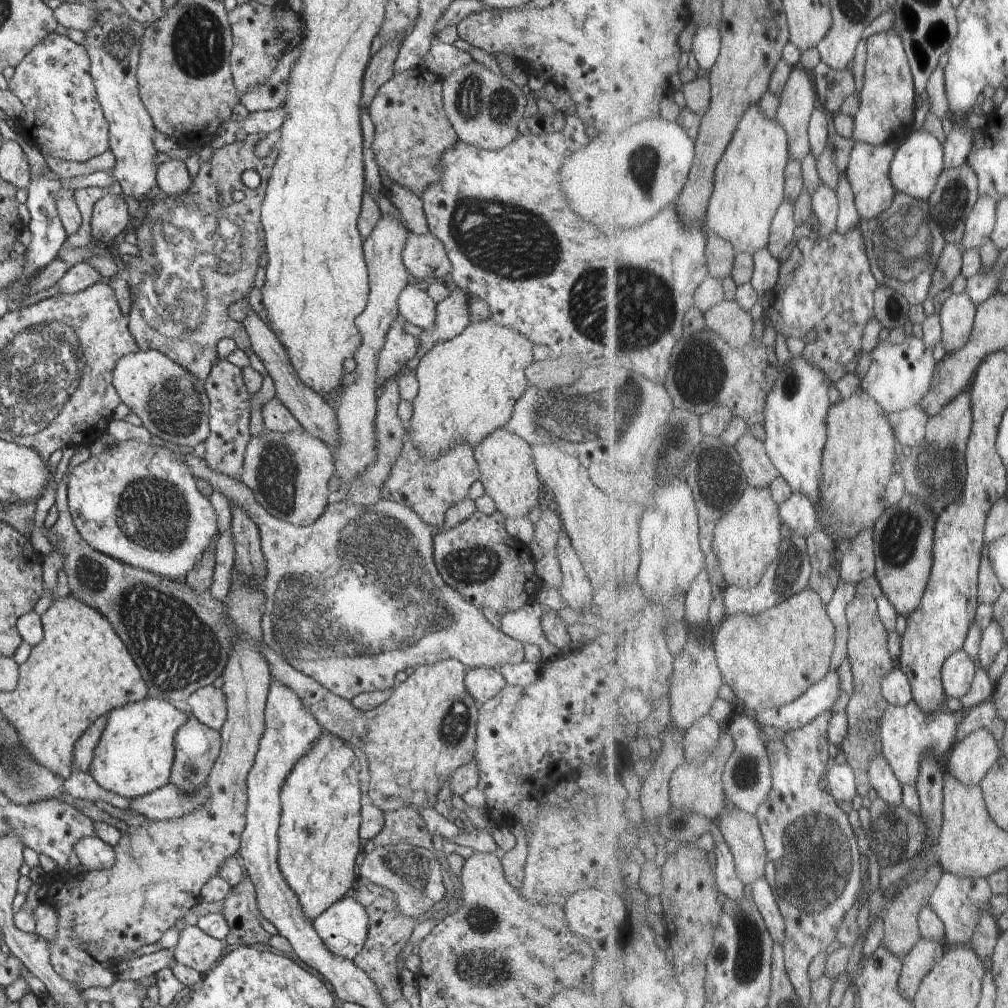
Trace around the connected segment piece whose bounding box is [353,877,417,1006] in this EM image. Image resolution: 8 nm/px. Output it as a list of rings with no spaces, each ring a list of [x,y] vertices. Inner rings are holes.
[[[357,877],[354,884],[355,895],[353,896],[369,915],[369,929],[367,939],[362,951],[356,956],[354,962],[361,968],[361,973],[376,985],[380,996],[386,998],[386,1004],[394,1004],[402,995],[401,970],[396,965],[398,953],[406,946],[412,931],[416,929],[416,920],[411,916],[398,911],[398,894],[376,883],[370,883],[368,879]]]

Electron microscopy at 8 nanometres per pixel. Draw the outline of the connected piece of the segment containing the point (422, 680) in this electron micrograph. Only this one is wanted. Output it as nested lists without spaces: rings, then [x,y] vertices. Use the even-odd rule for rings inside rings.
[[[444,659],[443,661],[422,665],[415,668],[415,671],[404,680],[403,683],[397,684],[393,688],[393,693],[388,700],[385,700],[381,705],[378,705],[372,710],[366,711],[364,718],[364,726],[366,726],[366,734],[368,734],[368,741],[360,741],[360,749],[366,754],[369,762],[369,773],[371,776],[370,788],[368,788],[368,796],[370,800],[376,804],[382,812],[398,809],[403,803],[404,806],[430,806],[432,808],[434,803],[438,800],[436,796],[441,791],[441,786],[446,781],[450,780],[451,776],[458,770],[458,768],[466,766],[475,760],[475,744],[477,737],[477,720],[479,715],[479,705],[475,698],[466,690],[464,684],[464,675],[468,668],[462,664],[462,661],[456,659]]]

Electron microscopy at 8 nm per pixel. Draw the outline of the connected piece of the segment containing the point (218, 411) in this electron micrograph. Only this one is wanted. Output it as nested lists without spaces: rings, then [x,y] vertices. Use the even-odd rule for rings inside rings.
[[[219,357],[211,368],[205,383],[205,393],[209,398],[209,427],[211,433],[205,440],[205,461],[213,471],[241,480],[242,465],[245,452],[250,442],[250,409],[251,394],[243,379],[243,370],[230,363],[226,358]]]

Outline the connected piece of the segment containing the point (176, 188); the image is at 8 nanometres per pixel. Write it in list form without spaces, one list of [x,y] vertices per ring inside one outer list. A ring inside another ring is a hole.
[[[171,159],[157,168],[157,186],[159,194],[164,197],[177,197],[186,193],[193,185],[184,162]]]

